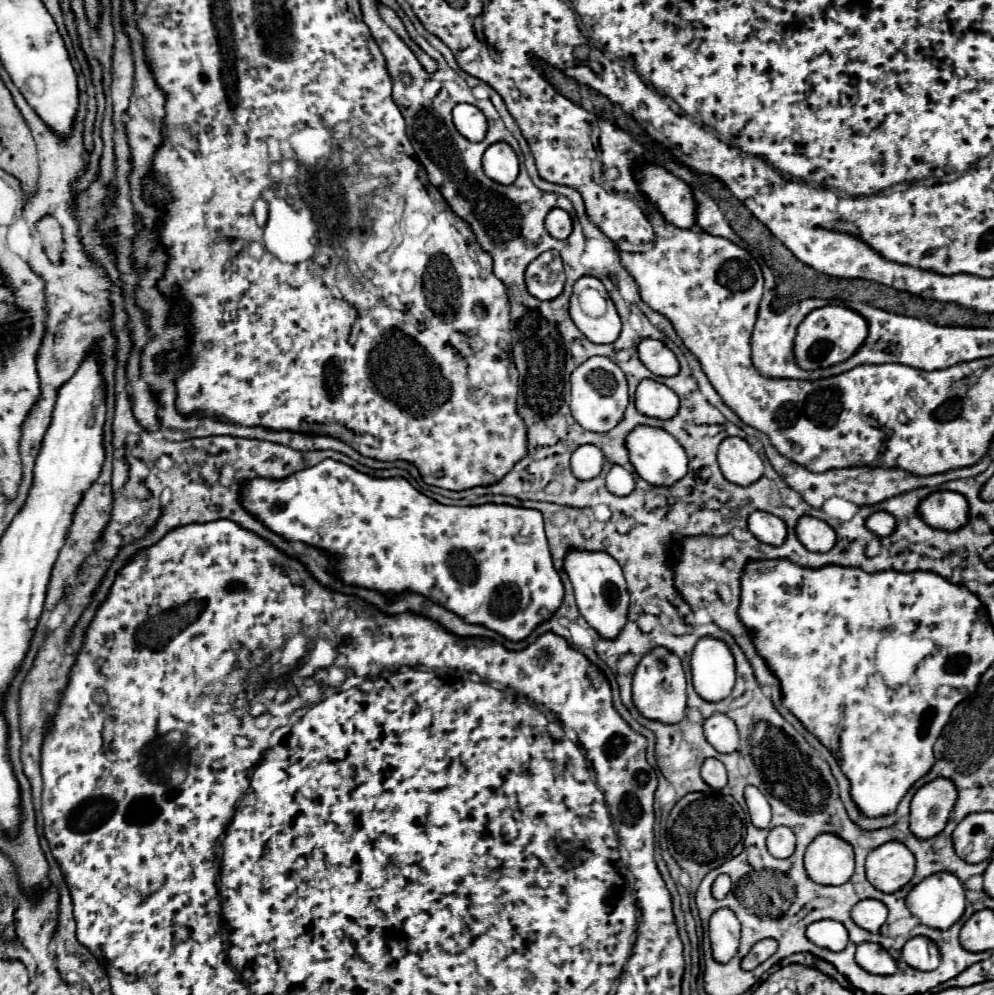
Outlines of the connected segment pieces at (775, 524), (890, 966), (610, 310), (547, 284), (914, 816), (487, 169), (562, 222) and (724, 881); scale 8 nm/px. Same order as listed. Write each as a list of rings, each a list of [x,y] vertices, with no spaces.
[[[754,512],[750,514],[748,518],[748,528],[750,532],[764,544],[770,544],[770,546],[780,546],[784,544],[786,540],[786,524],[778,518],[778,516],[772,516],[768,512]]]
[[[864,942],[856,948],[856,962],[870,974],[894,974],[898,970],[890,952],[872,942]]]
[[[582,276],[574,284],[570,316],[578,330],[594,344],[612,344],[620,336],[620,316],[604,284],[594,276]]]
[[[548,250],[534,258],[526,268],[526,288],[538,300],[552,300],[562,292],[564,266],[556,250]]]
[[[936,778],[916,790],[910,804],[910,830],[926,840],[940,834],[956,804],[956,786],[948,778]]]
[[[506,142],[492,144],[482,158],[484,174],[498,184],[512,184],[518,176],[518,156]]]
[[[560,208],[550,210],[550,214],[546,216],[546,230],[558,240],[566,240],[572,234],[572,218],[570,218],[570,214],[560,210]]]
[[[726,874],[718,876],[718,878],[716,878],[716,882],[714,882],[714,888],[712,888],[714,898],[724,898],[730,890],[732,890],[732,880],[730,880]]]

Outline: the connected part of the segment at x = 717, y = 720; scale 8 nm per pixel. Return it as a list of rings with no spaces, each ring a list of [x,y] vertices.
[[[712,714],[704,720],[704,736],[718,752],[734,752],[738,748],[738,728],[726,714]]]

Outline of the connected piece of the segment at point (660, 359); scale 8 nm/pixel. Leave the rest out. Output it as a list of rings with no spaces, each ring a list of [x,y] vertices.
[[[652,338],[642,340],[638,344],[638,356],[652,374],[662,374],[662,376],[678,374],[676,356],[660,340],[652,340]]]

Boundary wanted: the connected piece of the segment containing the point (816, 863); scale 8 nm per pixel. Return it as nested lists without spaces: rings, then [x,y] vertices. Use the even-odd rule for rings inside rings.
[[[822,832],[808,844],[804,866],[808,876],[818,884],[844,884],[854,872],[854,848],[846,840],[840,840],[840,836]]]

